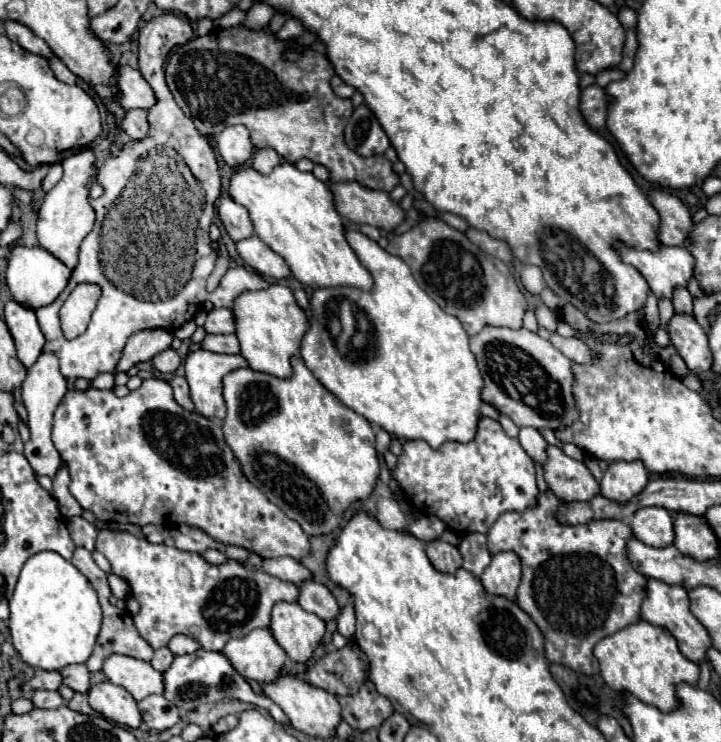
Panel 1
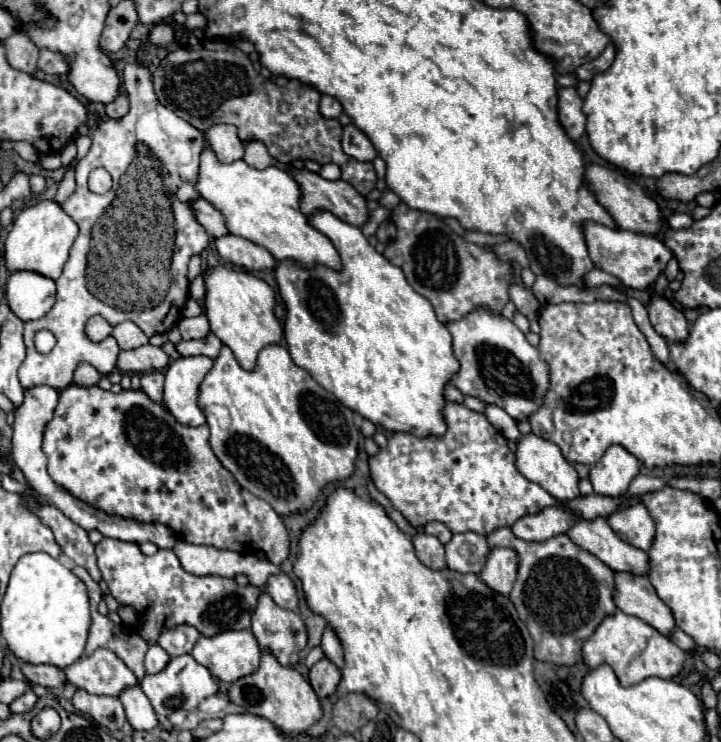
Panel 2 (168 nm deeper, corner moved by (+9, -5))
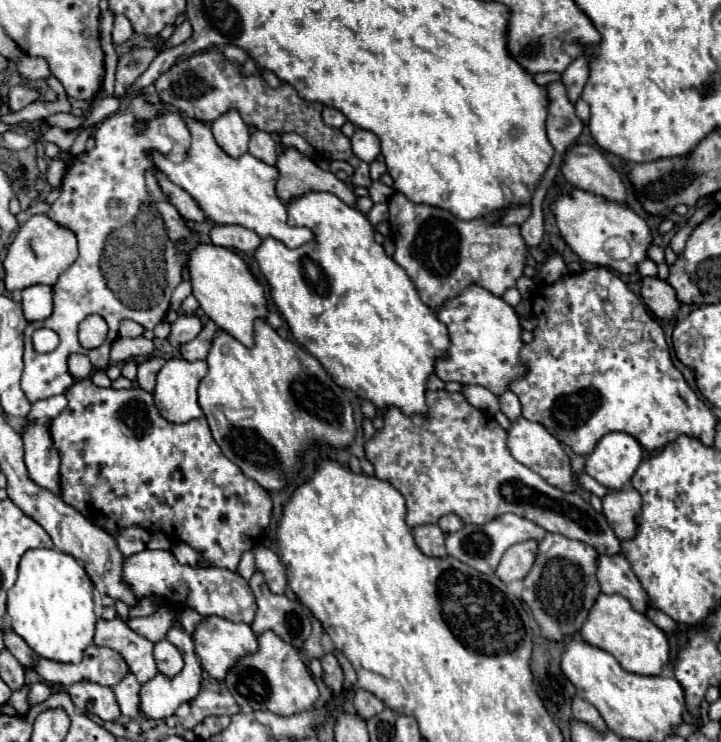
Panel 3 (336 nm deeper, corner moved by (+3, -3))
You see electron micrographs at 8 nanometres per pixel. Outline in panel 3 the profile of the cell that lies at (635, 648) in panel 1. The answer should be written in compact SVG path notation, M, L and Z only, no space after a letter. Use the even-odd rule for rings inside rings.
M618 594L598 596L596 604L592 606L588 614L586 624L580 630L580 636L584 642L592 646L612 652L612 656L620 660L620 666L632 674L656 676L670 662L670 644L668 644L666 634L654 622L650 622L648 616L636 612L630 606L630 602Z

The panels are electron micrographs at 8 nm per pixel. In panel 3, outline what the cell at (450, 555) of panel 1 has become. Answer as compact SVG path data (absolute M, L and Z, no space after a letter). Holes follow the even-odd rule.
M434 524L416 526L412 530L412 534L414 534L414 540L416 540L418 548L426 556L432 556L432 558L444 558L444 556L448 556L446 548L444 548L444 534L442 534L442 530L438 526L434 526Z

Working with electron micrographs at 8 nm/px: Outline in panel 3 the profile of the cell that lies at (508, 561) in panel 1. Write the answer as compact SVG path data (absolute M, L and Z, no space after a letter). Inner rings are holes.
M526 540L526 542L510 546L504 552L504 556L496 568L496 576L500 580L504 580L504 584L510 584L514 580L522 580L534 564L536 546L538 546L536 540Z

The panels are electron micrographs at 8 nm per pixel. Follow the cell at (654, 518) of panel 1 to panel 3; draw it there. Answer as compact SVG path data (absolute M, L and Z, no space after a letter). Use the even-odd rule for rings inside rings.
M628 486L604 496L602 506L614 534L620 540L632 540L636 536L636 516L640 516L640 494Z

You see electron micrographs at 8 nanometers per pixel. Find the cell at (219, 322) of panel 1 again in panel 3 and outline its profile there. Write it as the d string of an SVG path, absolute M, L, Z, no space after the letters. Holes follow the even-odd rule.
M180 316L174 324L172 324L172 334L170 334L170 344L174 348L178 348L184 342L190 342L192 338L196 338L202 330L202 322L196 316Z

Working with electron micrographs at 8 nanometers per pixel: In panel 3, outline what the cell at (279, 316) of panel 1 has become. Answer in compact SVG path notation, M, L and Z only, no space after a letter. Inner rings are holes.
M180 242L178 248L190 254L188 268L192 294L200 302L206 316L214 320L220 330L236 336L242 344L252 344L252 324L256 322L256 316L268 314L268 302L264 296L264 286L252 274L250 266L232 250L214 244L198 244L196 248L190 248L186 242Z

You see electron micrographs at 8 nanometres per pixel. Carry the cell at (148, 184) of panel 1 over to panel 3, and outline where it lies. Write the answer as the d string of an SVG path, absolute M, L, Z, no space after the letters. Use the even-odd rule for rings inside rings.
M136 92L136 96L130 98L128 106L124 112L116 112L108 116L96 130L94 134L96 146L94 150L80 154L72 160L68 166L64 180L62 180L62 194L60 198L52 204L48 216L56 220L62 226L68 226L76 238L78 238L78 258L76 262L58 278L54 284L54 312L50 318L42 322L30 322L24 330L24 374L22 374L22 390L28 396L30 402L50 398L54 394L64 394L72 386L72 374L68 372L68 356L74 352L86 354L96 370L104 370L110 364L110 346L118 338L118 326L122 320L134 320L142 324L146 330L154 330L158 322L164 320L168 306L170 306L170 296L174 288L182 282L182 270L184 270L184 260L188 260L184 252L176 248L176 240L184 236L184 240L192 240L192 244L200 242L200 236L192 232L180 212L168 204L168 198L164 192L160 192L160 184L156 184L156 176L152 172L158 172L154 160L150 158L152 152L162 152L162 146L166 148L166 156L172 162L184 162L188 158L188 148L190 148L190 132L186 126L186 120L178 114L166 108L162 102L148 102L142 92ZM90 314L100 314L108 322L108 338L102 346L92 350L85 350L78 342L78 324L90 316ZM38 328L52 328L60 336L60 344L56 350L40 354L34 352L32 348L32 334Z

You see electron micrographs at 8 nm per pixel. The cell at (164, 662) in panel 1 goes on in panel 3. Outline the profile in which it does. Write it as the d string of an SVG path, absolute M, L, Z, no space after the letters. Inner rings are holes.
M160 640L154 644L154 658L156 658L158 672L166 676L176 676L184 666L180 650L168 640Z

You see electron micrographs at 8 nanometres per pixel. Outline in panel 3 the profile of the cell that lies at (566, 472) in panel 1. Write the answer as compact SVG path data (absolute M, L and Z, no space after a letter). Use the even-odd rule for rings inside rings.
M518 418L516 422L512 422L512 428L508 432L508 448L520 464L538 472L548 484L560 488L562 492L574 492L576 490L574 472L572 472L572 464L570 464L568 454L564 452L562 444L542 424L530 422L526 418Z

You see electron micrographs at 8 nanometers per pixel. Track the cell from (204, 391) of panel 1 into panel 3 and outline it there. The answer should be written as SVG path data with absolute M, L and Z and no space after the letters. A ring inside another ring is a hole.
M172 358L164 364L164 368L158 372L158 380L156 380L156 390L154 390L154 402L160 410L160 414L168 420L168 422L190 422L194 418L202 418L202 408L198 406L198 384L200 380L206 376L208 372L208 364L204 364L204 360L194 360L188 362L184 358Z

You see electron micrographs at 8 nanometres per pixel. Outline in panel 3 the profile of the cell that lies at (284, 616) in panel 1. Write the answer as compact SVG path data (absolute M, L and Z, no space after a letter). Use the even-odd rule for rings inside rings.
M254 572L254 576L250 578L250 588L258 604L256 618L252 622L254 634L272 630L284 642L300 650L312 630L310 618L304 606L294 598L268 592L268 586L264 584L264 576L260 576L260 572Z

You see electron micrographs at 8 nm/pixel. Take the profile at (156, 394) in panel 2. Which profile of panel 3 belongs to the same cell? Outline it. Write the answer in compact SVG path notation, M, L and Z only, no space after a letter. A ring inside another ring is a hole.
M154 356L150 360L146 360L144 364L138 366L138 384L142 390L146 392L154 392L154 386L156 386L156 374L160 372L160 368L164 366L164 358L160 356Z

